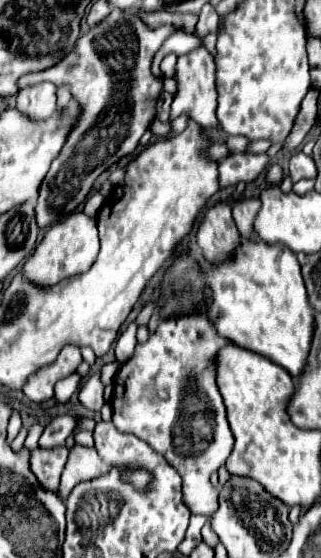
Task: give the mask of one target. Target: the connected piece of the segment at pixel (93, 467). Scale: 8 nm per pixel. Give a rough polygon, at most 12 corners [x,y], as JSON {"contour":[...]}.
{"contour":[[79,443],[69,451],[59,497],[75,485],[105,475],[111,467],[97,449]]}

